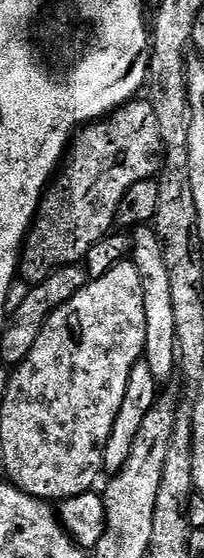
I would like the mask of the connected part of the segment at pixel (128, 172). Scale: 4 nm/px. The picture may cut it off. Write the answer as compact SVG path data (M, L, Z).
M132 100L114 110L106 118L100 118L80 129L74 135L73 141L61 163L61 169L48 185L43 201L39 203L39 212L27 238L23 242L19 260L18 277L27 284L38 284L45 281L50 274L57 272L63 266L73 266L86 259L89 248L97 244L116 225L115 213L117 204L121 204L121 196L133 188L135 182L140 182L160 169L163 141L157 128L157 116L146 100Z

